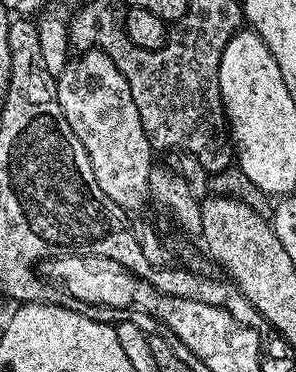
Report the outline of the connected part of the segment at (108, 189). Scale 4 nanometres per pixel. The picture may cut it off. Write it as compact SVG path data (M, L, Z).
M91 48L77 56L78 59L67 61L64 72L56 78L64 120L68 120L68 128L72 128L80 144L84 144L92 172L96 172L96 184L100 184L104 196L116 200L122 210L133 212L148 202L152 165L150 141L144 132L136 100L132 100L128 80L105 49Z

